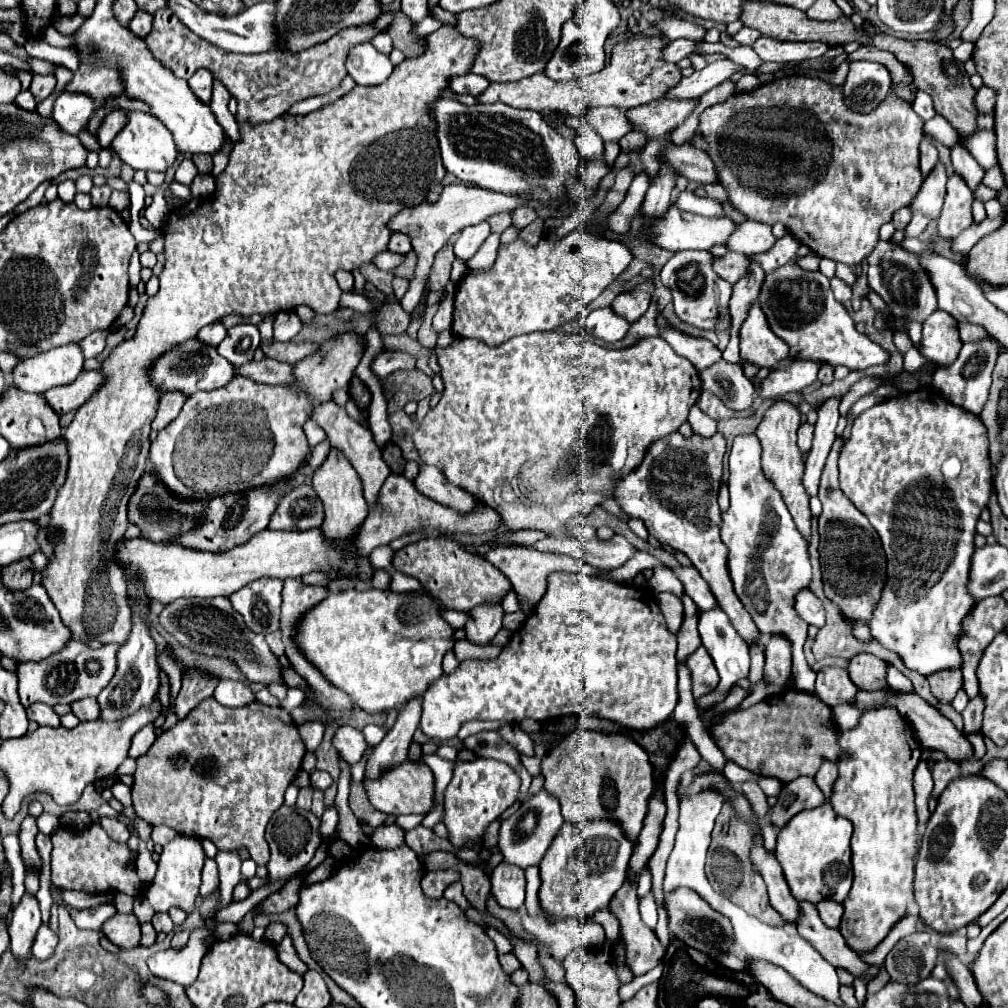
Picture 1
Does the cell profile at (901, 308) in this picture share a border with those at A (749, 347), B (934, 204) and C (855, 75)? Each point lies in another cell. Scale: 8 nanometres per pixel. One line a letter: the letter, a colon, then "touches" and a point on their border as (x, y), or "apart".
A: apart
B: apart
C: apart

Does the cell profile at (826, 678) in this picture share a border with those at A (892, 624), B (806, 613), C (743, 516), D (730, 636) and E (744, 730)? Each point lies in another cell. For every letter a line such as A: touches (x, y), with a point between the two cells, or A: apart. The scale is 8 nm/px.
A: apart
B: apart
C: touches (814, 683)
D: apart
E: touches (825, 703)

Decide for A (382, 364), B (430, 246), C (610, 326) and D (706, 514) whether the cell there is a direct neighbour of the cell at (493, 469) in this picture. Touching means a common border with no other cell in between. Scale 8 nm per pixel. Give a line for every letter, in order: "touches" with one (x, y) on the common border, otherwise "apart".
A: apart
B: apart
C: touches (590, 336)
D: touches (642, 459)

